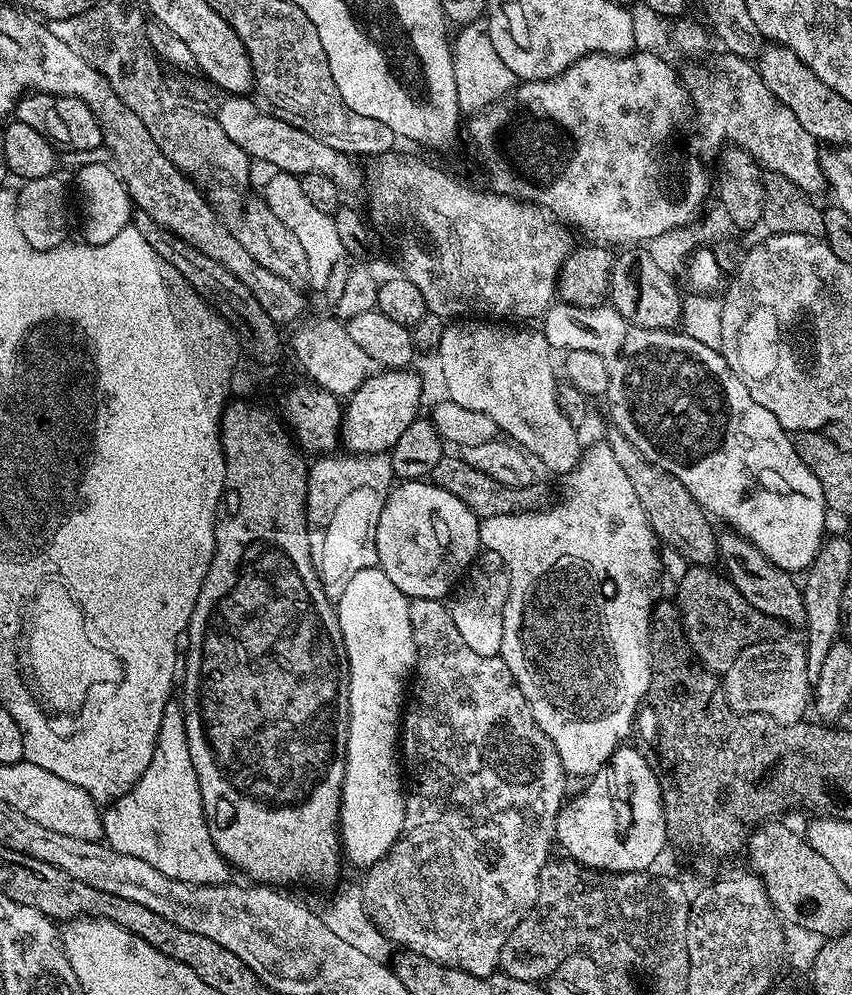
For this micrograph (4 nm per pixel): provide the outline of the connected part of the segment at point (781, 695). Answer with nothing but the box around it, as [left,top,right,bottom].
[723,641,810,724]

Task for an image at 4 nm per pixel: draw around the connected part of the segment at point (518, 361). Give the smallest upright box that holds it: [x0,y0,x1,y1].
[438,318,580,472]

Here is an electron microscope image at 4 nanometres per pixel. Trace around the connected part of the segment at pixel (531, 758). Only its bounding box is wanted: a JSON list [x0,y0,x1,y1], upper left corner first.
[363,600,566,976]

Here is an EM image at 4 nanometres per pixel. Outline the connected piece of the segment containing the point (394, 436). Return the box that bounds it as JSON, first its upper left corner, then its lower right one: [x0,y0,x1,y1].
[342,370,421,454]

